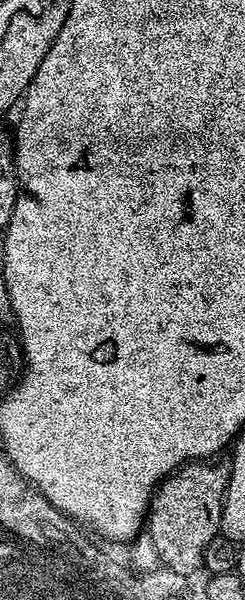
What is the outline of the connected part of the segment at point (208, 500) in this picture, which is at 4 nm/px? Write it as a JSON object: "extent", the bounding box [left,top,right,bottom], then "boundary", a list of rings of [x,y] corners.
{"extent":[146,461,229,575],"boundary":[[[220,461],[185,463],[162,480],[146,516],[146,532],[157,550],[159,562],[176,575],[200,571],[204,565],[206,545],[221,534],[224,495],[228,492],[229,464]]]}

